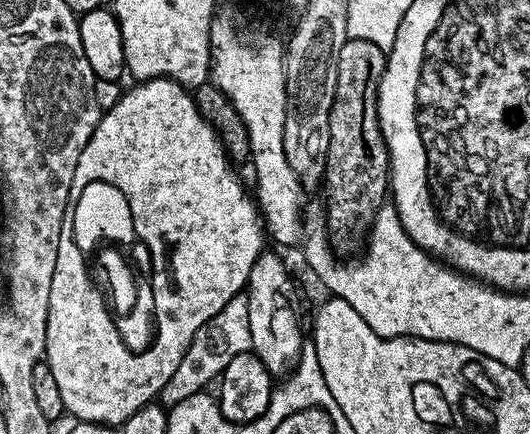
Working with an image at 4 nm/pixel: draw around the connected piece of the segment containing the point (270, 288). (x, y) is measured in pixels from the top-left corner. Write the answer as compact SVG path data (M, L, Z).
M260 253L257 263L253 263L253 271L249 271L249 279L245 294L249 309L249 330L252 335L251 348L257 359L271 373L272 378L283 379L291 372L299 361L305 336L299 330L300 314L291 306L291 273L287 265L275 253Z

